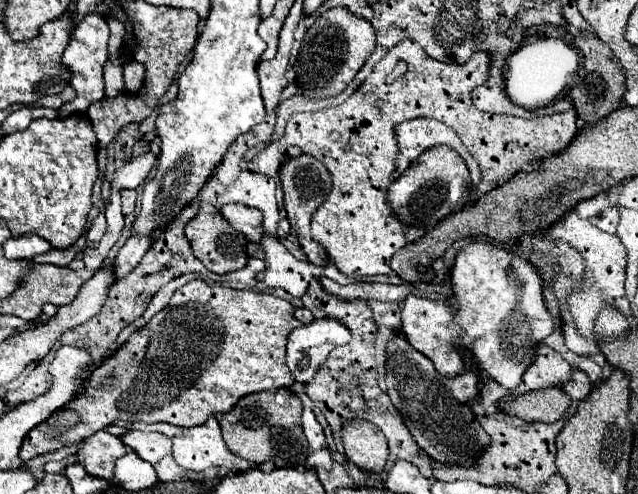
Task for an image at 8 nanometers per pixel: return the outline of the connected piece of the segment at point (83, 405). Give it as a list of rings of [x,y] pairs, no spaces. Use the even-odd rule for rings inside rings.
[[[193,280],[99,364],[87,382],[87,394],[79,394],[75,402],[67,402],[63,410],[27,434],[19,458],[27,462],[39,454],[77,444],[115,420],[199,426],[211,414],[231,410],[243,394],[289,388],[295,380],[285,364],[285,342],[297,326],[293,306],[283,298]]]

